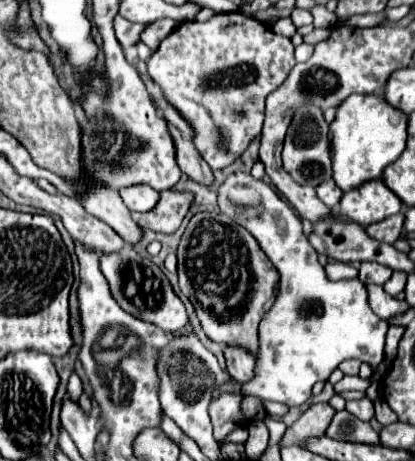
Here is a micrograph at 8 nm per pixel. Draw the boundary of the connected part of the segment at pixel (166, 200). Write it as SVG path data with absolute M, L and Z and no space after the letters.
M163 190L153 210L131 212L131 218L139 228L161 232L161 234L173 234L181 226L189 206L191 206L191 194Z

